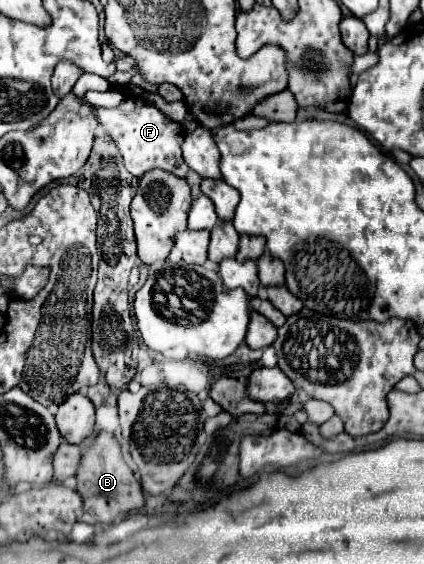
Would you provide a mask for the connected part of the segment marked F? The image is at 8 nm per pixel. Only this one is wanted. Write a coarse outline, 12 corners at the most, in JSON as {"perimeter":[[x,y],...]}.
{"perimeter":[[144,99],[94,109],[124,167],[186,177],[184,127]]}

